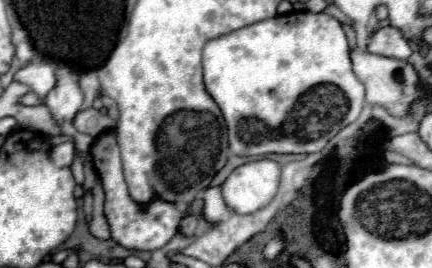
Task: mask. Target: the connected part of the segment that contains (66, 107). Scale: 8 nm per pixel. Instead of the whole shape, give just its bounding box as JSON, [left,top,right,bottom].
[44,66,94,152]

